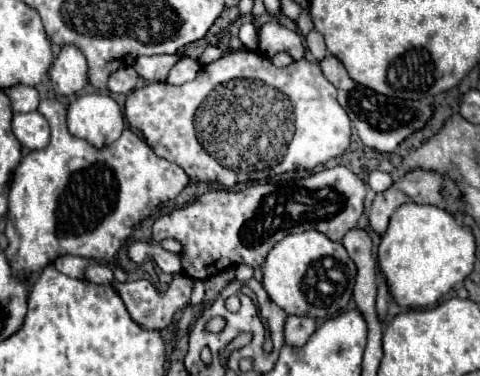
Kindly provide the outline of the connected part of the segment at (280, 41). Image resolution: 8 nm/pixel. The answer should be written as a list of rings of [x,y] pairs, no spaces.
[[[271,20],[259,30],[259,52],[267,58],[273,58],[275,52],[287,52],[295,60],[303,58],[303,42],[295,30],[289,30],[277,20]]]

